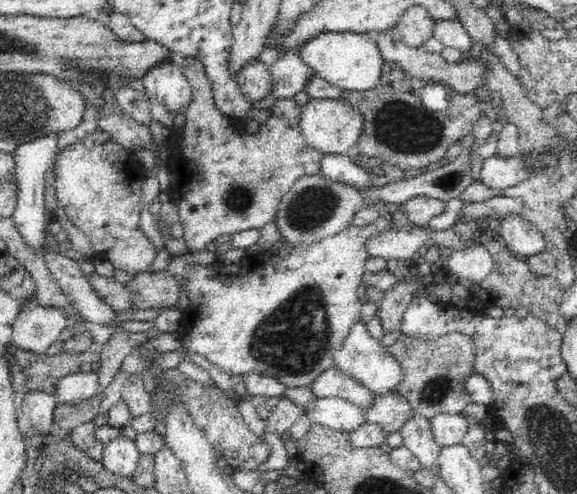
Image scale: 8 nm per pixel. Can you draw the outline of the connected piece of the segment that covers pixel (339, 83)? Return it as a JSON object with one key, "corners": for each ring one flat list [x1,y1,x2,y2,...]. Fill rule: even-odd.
{"corners":[[321,32,300,47,299,55,314,74,334,86,350,91,367,91,374,88,380,80,384,64,375,35,364,33]]}

